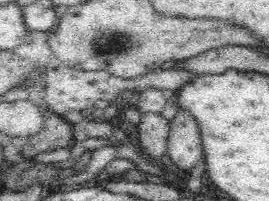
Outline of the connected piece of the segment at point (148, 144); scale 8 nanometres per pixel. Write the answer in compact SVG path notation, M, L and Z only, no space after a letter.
M142 113L138 127L139 148L146 150L146 156L161 158L167 150L169 121L162 113Z

